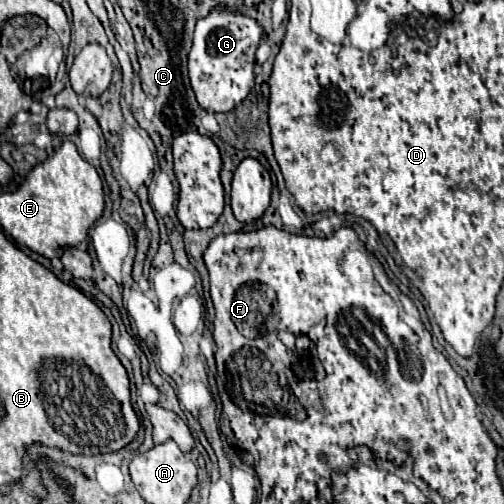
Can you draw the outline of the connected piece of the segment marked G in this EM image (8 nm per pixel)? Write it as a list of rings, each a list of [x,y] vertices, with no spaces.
[[[211,12],[195,26],[189,52],[189,80],[203,110],[229,112],[243,102],[255,85],[255,50],[261,42],[261,26],[245,16]]]

